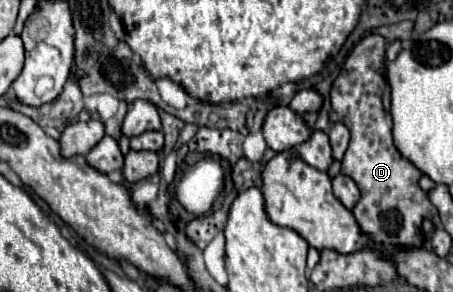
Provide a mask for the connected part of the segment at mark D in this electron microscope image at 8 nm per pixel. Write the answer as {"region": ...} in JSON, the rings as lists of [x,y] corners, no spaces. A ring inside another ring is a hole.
{"region":[[[381,34],[365,36],[345,60],[341,74],[335,78],[329,98],[331,122],[343,122],[351,132],[351,142],[341,160],[341,174],[353,178],[361,190],[361,200],[353,214],[365,234],[371,234],[377,244],[397,246],[423,246],[421,222],[433,218],[437,208],[421,190],[419,178],[423,176],[393,144],[391,116],[383,110],[381,94],[385,86],[385,38]]]}

